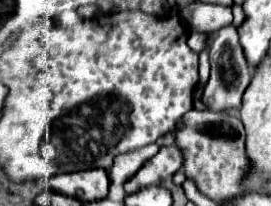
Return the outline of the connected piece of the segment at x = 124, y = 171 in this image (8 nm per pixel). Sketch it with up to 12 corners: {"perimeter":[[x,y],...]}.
{"perimeter":[[156,144],[118,154],[110,184],[122,186],[160,148]]}

